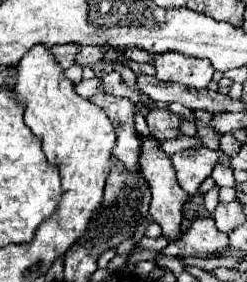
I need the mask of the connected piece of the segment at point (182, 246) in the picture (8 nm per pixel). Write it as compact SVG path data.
M197 218L177 242L171 242L163 250L163 254L191 256L191 258L217 258L227 248L229 248L227 234L217 230L213 218Z

